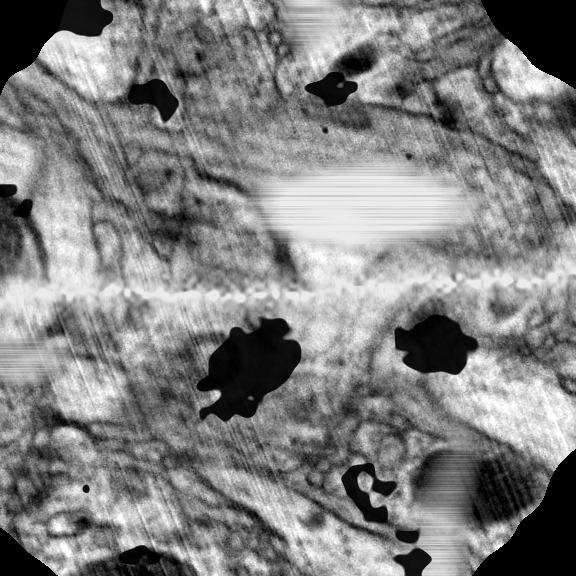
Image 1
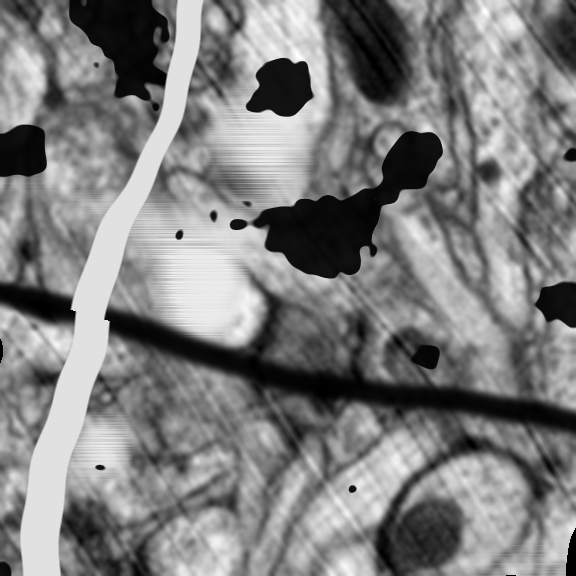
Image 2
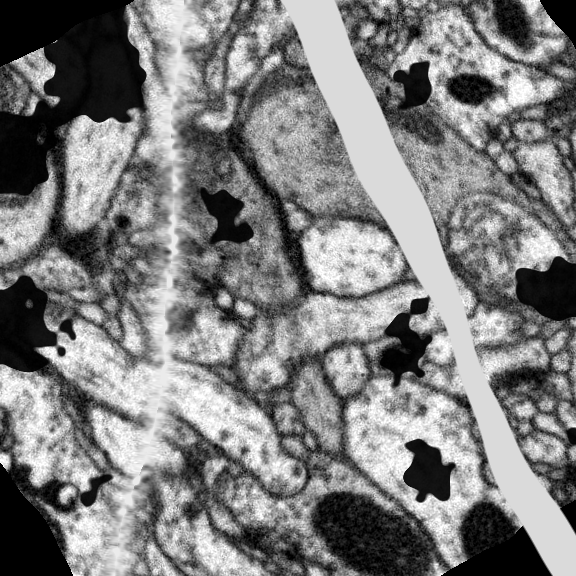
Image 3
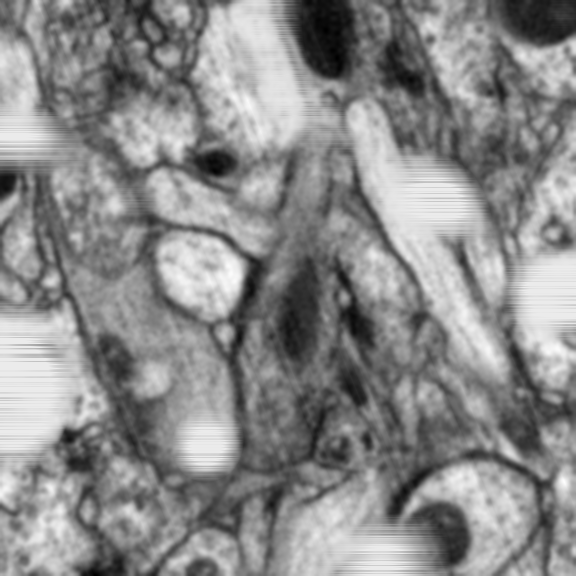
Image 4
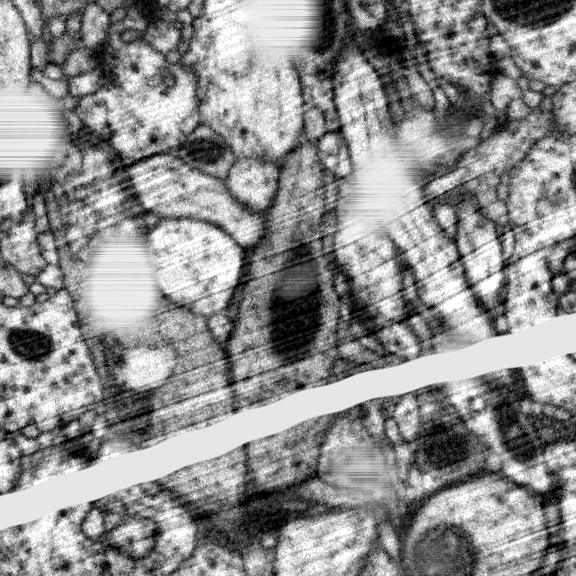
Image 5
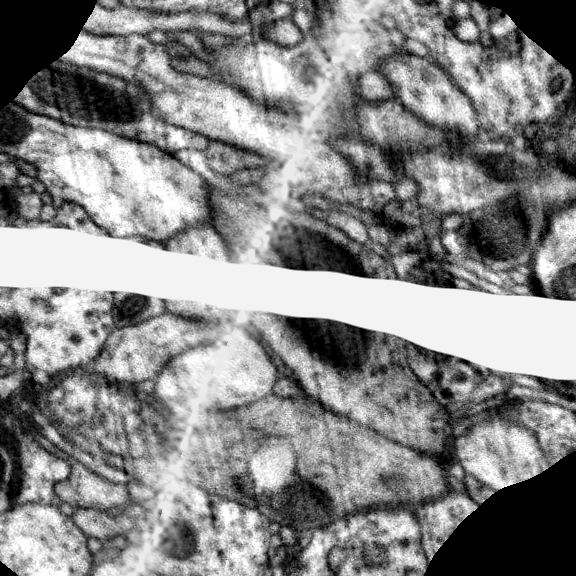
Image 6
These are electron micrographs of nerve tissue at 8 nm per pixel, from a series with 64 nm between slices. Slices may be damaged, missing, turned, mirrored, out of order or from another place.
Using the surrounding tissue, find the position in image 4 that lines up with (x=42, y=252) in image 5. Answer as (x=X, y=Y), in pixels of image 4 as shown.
(x=43, y=255)

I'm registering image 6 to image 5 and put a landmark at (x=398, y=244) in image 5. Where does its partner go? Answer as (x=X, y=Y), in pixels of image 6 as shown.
(x=342, y=140)

